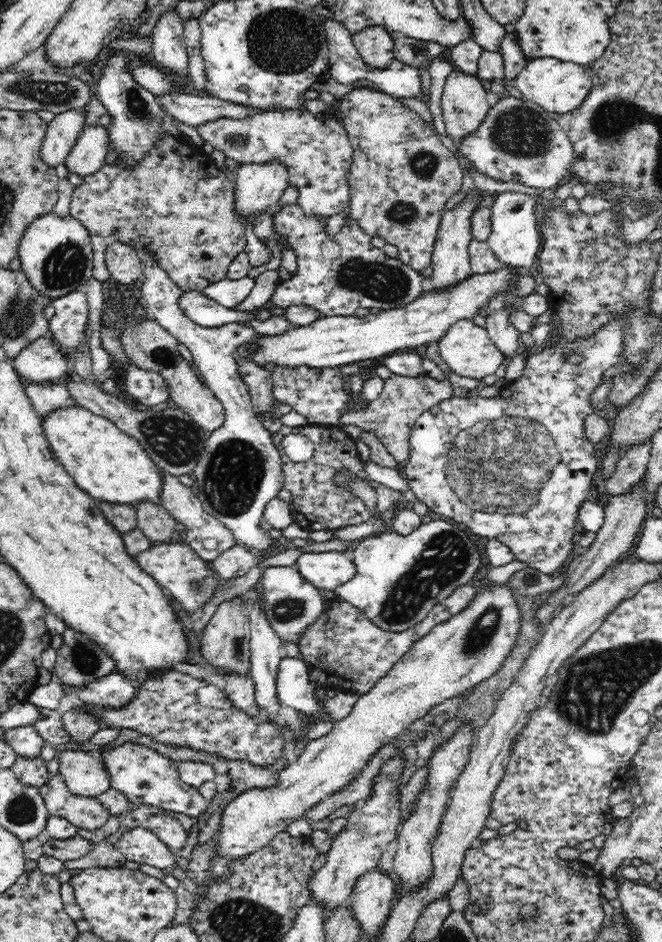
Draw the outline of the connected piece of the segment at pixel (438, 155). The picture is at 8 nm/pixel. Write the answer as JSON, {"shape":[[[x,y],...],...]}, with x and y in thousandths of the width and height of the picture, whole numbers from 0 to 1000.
{"shape":[[[538,92],[523,99],[520,103],[511,107],[511,123],[517,123],[517,131],[523,134],[523,140],[533,157],[532,176],[526,178],[527,221],[524,224],[527,225],[527,229],[538,232],[547,241],[547,244],[557,251],[577,252],[585,259],[595,260],[603,265],[603,276],[610,278],[610,281],[619,282],[624,287],[631,289],[647,285],[650,286],[654,264],[663,245],[663,238],[671,227],[669,221],[674,214],[680,212],[680,209],[686,208],[698,197],[701,184],[695,175],[692,175],[692,169],[686,167],[684,162],[662,148],[660,141],[634,124],[631,119],[627,119],[622,115],[616,115],[616,113],[601,107],[601,105],[592,101],[557,92]]]}

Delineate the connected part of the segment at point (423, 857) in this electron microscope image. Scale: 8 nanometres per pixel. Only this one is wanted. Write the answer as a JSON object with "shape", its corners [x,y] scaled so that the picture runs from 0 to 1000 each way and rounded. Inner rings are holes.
{"shape":[[[701,769],[654,798],[645,810],[647,832],[631,843],[618,867],[607,873],[607,881],[601,891],[601,902],[595,909],[594,924],[610,934],[607,947],[631,944],[654,929],[653,897],[668,875],[674,856],[680,849],[680,841],[690,831],[695,822],[707,812],[711,803],[715,771]]]}

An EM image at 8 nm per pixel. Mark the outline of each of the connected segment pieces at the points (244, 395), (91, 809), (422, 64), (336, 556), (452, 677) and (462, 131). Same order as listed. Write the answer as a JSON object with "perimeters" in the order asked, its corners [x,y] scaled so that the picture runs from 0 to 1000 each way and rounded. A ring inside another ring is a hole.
{"perimeters":[[[[210,268],[218,281],[211,324],[221,327],[221,337],[233,339],[248,347],[270,365],[282,367],[292,378],[290,386],[337,429],[340,447],[331,455],[314,464],[307,483],[289,501],[293,508],[292,520],[302,530],[308,542],[332,552],[350,566],[356,577],[369,577],[394,587],[412,580],[412,572],[393,559],[397,544],[405,532],[418,528],[429,519],[431,505],[423,479],[415,475],[408,460],[384,437],[378,417],[360,394],[353,374],[366,365],[382,363],[390,354],[378,345],[350,342],[338,346],[311,349],[284,339],[272,328],[270,320],[276,309],[252,293],[231,270]]],[[[86,822],[59,837],[74,866],[98,868],[115,879],[145,881],[163,870],[165,862],[148,847],[112,844],[103,840],[97,824]]],[[[595,37],[595,62],[612,68],[631,72],[647,72],[648,64],[659,59],[677,59],[680,50],[656,44],[634,44],[625,40]]],[[[526,584],[461,586],[450,591],[447,601],[465,618],[486,627],[503,627],[538,609],[536,598],[529,593]]],[[[767,619],[728,621],[701,648],[659,663],[644,675],[628,680],[622,688],[595,705],[592,711],[580,717],[580,720],[574,720],[551,737],[541,738],[527,760],[508,765],[505,773],[492,781],[465,788],[450,807],[421,820],[417,834],[402,839],[393,837],[372,839],[360,847],[349,849],[338,857],[331,882],[323,887],[331,906],[320,915],[319,928],[325,932],[344,928],[347,916],[353,912],[370,911],[384,903],[393,903],[394,899],[405,898],[417,885],[432,882],[432,878],[443,870],[455,869],[465,858],[471,858],[483,849],[503,845],[532,831],[577,792],[589,791],[601,779],[619,775],[622,769],[640,762],[653,749],[665,747],[668,743],[686,741],[728,722],[740,720],[758,707],[758,703],[764,701],[782,677],[785,648],[779,640],[781,635]]],[[[687,73],[674,83],[666,102],[668,125],[672,142],[687,153],[725,134],[740,115],[728,85],[719,80],[704,81],[699,75]]]]}

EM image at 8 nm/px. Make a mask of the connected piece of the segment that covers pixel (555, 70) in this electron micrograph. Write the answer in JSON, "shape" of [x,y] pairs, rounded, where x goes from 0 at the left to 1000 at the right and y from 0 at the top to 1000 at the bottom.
{"shape":[[[841,62],[799,63],[772,88],[785,96],[793,106],[814,110],[828,120],[841,119],[847,122],[873,115],[891,98],[896,87],[888,72],[890,69],[849,66]]]}

